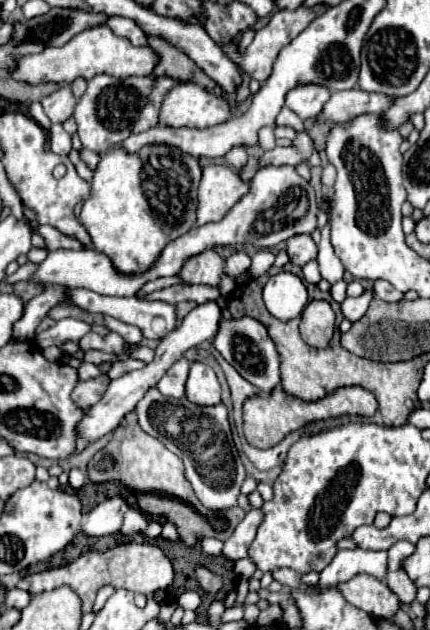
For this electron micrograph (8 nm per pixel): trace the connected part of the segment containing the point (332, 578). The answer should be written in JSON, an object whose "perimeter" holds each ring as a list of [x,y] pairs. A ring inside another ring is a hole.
{"perimeter":[[[344,549],[334,555],[330,565],[320,573],[322,587],[334,587],[338,583],[350,581],[354,575],[366,573],[376,579],[384,579],[388,557],[384,551],[364,551],[364,549]]]}

